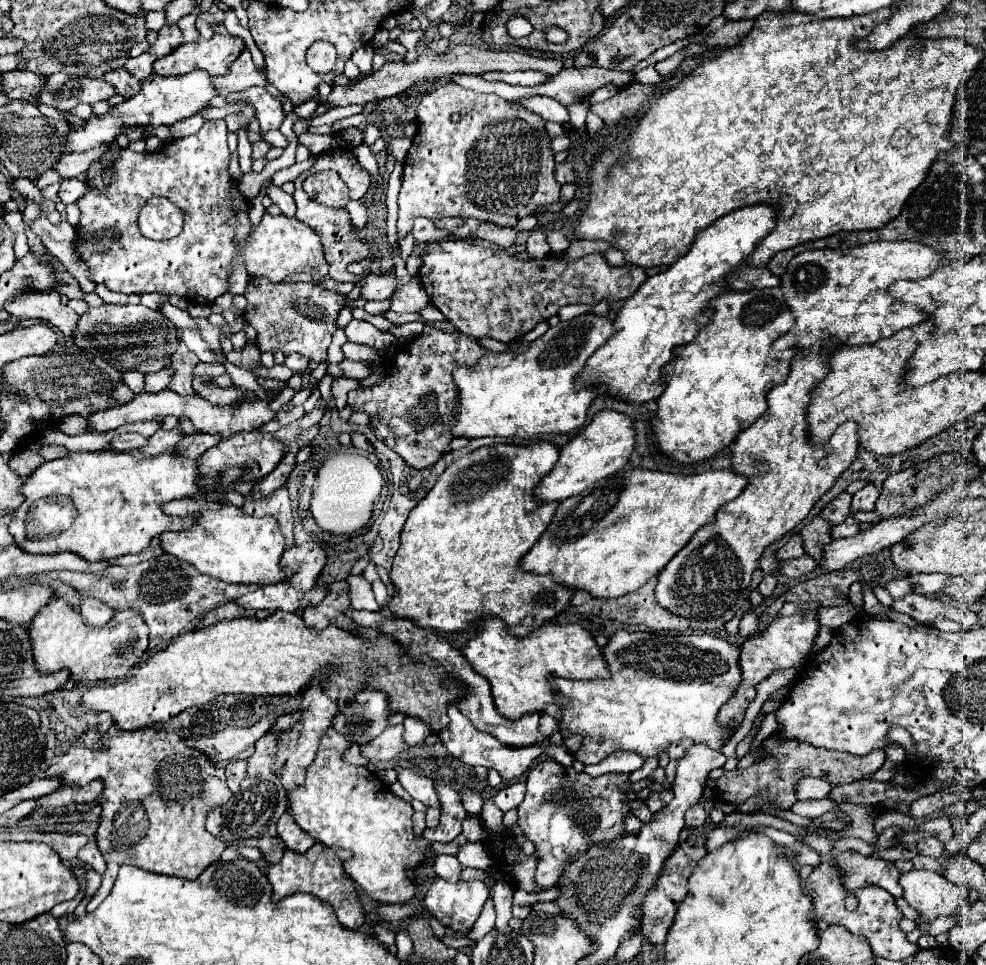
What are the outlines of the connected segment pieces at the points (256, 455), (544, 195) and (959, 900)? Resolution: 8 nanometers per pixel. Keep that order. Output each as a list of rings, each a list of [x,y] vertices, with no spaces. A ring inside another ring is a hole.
[[[254,429],[254,431],[240,431],[236,435],[230,435],[228,439],[222,439],[216,447],[208,449],[202,457],[200,457],[200,463],[198,463],[198,469],[200,469],[200,487],[204,491],[212,491],[216,487],[216,477],[222,469],[226,467],[250,467],[242,477],[242,481],[256,481],[256,479],[262,479],[264,475],[268,475],[278,463],[280,459],[284,457],[284,443],[280,443],[272,433],[266,433],[266,431],[260,431],[260,429]]]
[[[446,83],[430,91],[420,101],[416,115],[418,133],[414,135],[412,147],[404,161],[402,189],[398,195],[398,241],[412,233],[412,221],[418,217],[474,217],[508,227],[516,225],[536,207],[546,207],[558,201],[560,183],[554,179],[554,153],[550,149],[550,137],[544,129],[546,121],[540,119],[540,115],[520,107],[520,103],[508,103],[498,95],[460,89],[456,83]],[[452,115],[460,115],[460,119],[452,121]]]
[[[912,869],[906,873],[900,873],[898,879],[900,887],[904,889],[904,899],[922,915],[922,917],[930,917],[936,919],[940,915],[954,915],[960,907],[968,905],[968,895],[966,889],[946,881],[940,873],[936,871],[928,871],[928,869]]]

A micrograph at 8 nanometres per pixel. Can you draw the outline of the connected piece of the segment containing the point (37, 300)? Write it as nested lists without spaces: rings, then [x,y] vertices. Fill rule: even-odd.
[[[56,291],[18,295],[10,299],[4,309],[18,319],[44,319],[58,327],[68,339],[72,339],[72,333],[80,321],[78,313],[60,303],[60,293]]]

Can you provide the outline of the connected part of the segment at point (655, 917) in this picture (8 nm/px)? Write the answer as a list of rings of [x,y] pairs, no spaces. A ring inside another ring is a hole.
[[[692,829],[690,835],[686,837],[684,843],[680,843],[676,849],[674,849],[674,855],[668,857],[668,863],[664,863],[664,871],[658,879],[658,883],[652,887],[652,891],[648,891],[646,899],[644,899],[644,909],[642,909],[642,935],[658,945],[658,943],[664,943],[666,941],[666,935],[668,935],[668,929],[672,927],[674,923],[674,915],[676,915],[676,909],[680,905],[680,901],[688,895],[688,889],[686,889],[686,881],[688,881],[688,875],[692,873],[696,861],[706,853],[706,835],[700,833],[698,829]]]

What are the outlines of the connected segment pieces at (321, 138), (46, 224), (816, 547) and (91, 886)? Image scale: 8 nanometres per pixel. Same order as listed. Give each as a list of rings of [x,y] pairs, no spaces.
[[[302,133],[302,135],[298,137],[298,141],[300,141],[302,145],[306,145],[314,155],[320,155],[320,153],[324,153],[324,151],[330,151],[330,149],[338,147],[338,141],[336,141],[334,137],[330,137],[330,135]]]
[[[40,217],[32,223],[34,233],[46,243],[48,251],[62,261],[62,265],[68,269],[68,273],[80,283],[80,289],[84,293],[94,291],[94,283],[88,277],[88,267],[76,259],[76,227],[72,227],[68,221],[62,221],[58,225],[52,225],[46,217]]]
[[[816,515],[802,531],[800,531],[800,537],[802,537],[802,543],[804,543],[804,551],[814,557],[814,559],[820,559],[820,553],[822,553],[822,547],[826,543],[830,543],[830,525],[826,519],[822,519],[822,515]]]
[[[88,869],[88,873],[86,873],[86,879],[88,879],[88,889],[86,889],[86,895],[94,895],[94,893],[98,891],[98,887],[100,887],[100,881],[102,881],[102,877],[100,877],[100,873],[98,873],[98,871],[94,871],[94,869]]]

